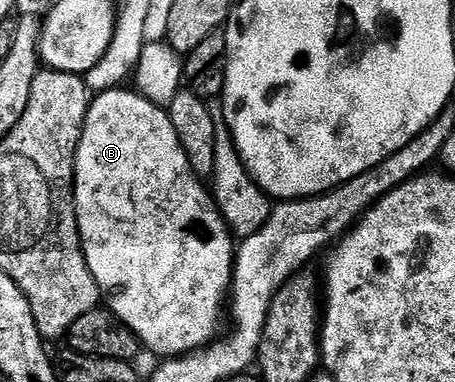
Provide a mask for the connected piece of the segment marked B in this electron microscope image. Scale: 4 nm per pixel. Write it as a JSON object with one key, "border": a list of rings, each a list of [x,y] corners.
{"border":[[[126,86],[109,88],[107,92],[97,93],[90,101],[90,109],[82,127],[82,137],[76,141],[78,149],[74,164],[74,213],[78,219],[78,233],[82,239],[82,253],[105,307],[137,334],[138,343],[143,349],[151,348],[158,358],[173,358],[205,347],[215,337],[218,314],[221,310],[223,313],[224,299],[227,297],[230,277],[233,275],[236,240],[230,225],[226,223],[221,210],[215,204],[213,195],[192,170],[188,154],[184,154],[184,146],[180,146],[180,138],[176,138],[176,126],[172,126],[169,111],[154,105],[137,90],[129,90]]]}

